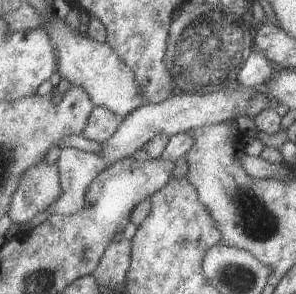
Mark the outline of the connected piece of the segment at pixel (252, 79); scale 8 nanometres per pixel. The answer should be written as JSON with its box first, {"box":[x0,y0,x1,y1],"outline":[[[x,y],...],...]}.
{"box":[237,47,277,87],"outline":[[[253,47],[251,54],[246,58],[246,63],[243,63],[239,71],[237,81],[246,87],[268,85],[277,68],[260,49]]]}

